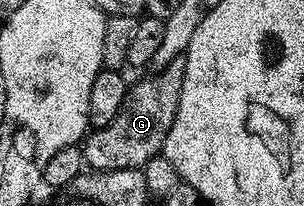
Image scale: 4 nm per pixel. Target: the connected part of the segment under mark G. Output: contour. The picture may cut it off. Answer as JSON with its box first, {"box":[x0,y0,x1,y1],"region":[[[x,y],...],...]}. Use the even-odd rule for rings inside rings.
{"box":[81,56,186,173],"region":[[[186,56],[178,57],[169,63],[169,67],[154,72],[153,77],[147,77],[136,85],[134,82],[128,88],[125,103],[121,103],[121,111],[117,111],[113,123],[88,132],[81,145],[88,170],[104,173],[118,169],[142,169],[149,159],[162,154],[165,135],[169,135],[169,127],[173,127],[177,103],[181,103],[186,62]]]}

